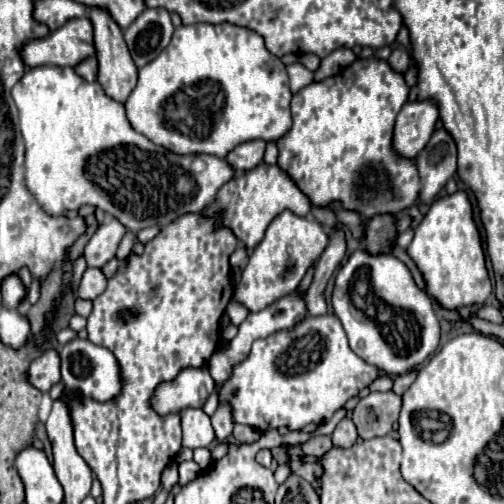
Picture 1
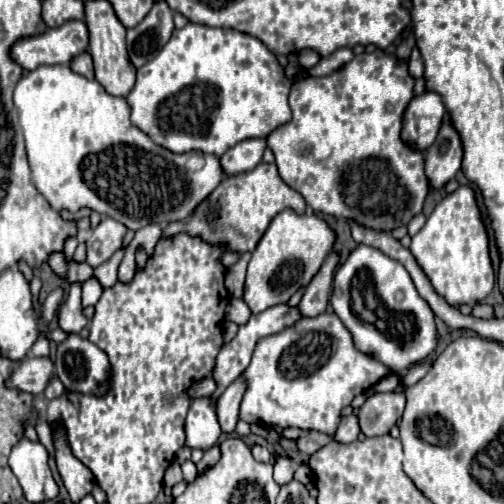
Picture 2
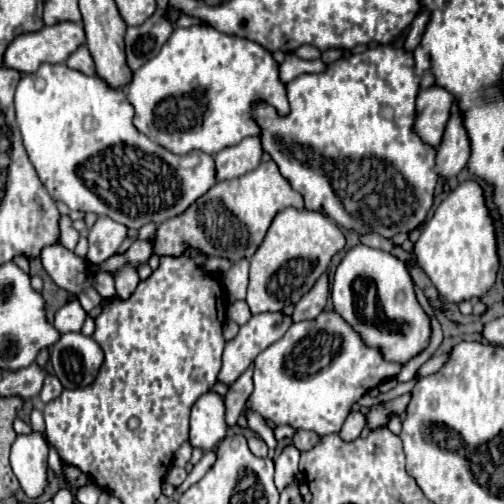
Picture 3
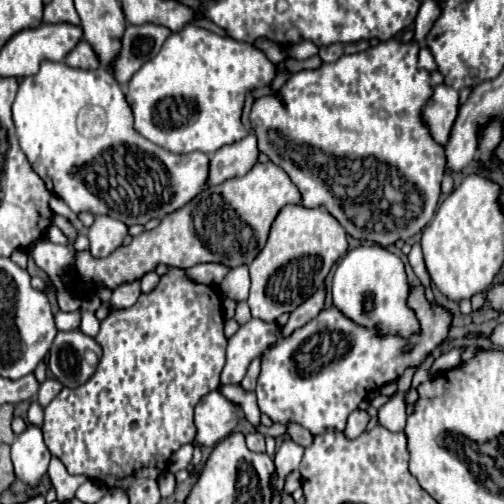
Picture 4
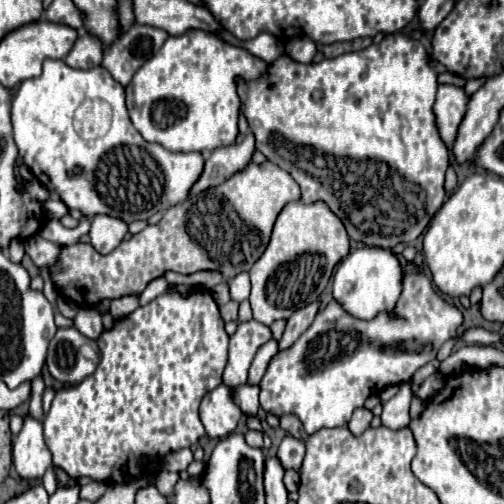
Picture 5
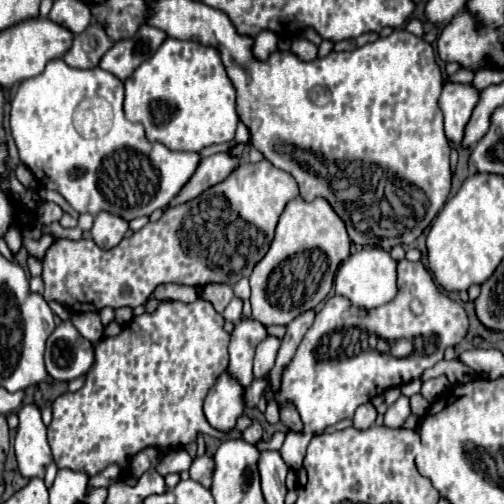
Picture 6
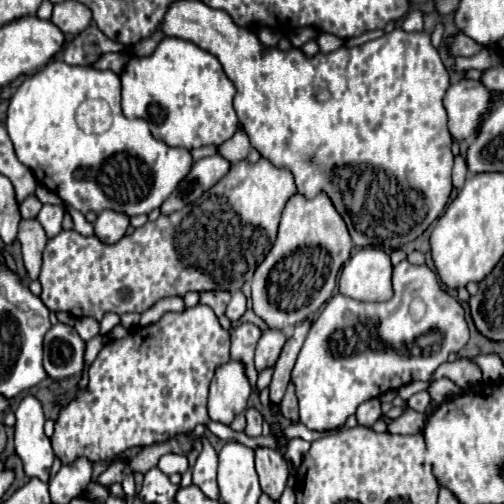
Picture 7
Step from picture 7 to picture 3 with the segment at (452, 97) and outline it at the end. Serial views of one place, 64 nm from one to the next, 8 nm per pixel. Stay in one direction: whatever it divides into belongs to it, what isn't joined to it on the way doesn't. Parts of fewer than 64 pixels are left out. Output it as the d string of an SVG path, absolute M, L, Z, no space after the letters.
M432 86L418 94L416 98L418 124L414 126L414 130L422 142L430 146L440 144L440 136L444 134L444 124L448 122L450 108L452 96L440 86Z

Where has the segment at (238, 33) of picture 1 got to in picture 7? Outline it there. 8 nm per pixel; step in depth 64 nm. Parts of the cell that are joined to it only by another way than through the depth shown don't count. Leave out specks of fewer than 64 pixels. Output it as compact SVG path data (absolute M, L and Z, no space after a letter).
M166 36L152 56L132 58L120 74L120 80L124 116L128 120L146 120L150 134L168 146L186 150L210 144L220 146L238 128L238 118L232 108L234 84L214 54L188 40Z

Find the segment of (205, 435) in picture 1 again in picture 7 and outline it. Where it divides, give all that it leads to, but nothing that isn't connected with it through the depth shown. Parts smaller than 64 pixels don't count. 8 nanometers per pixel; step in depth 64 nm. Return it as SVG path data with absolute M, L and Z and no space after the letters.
M228 362L216 370L210 384L208 396L208 416L214 422L230 424L234 416L246 410L252 386L244 376L244 366L240 362Z

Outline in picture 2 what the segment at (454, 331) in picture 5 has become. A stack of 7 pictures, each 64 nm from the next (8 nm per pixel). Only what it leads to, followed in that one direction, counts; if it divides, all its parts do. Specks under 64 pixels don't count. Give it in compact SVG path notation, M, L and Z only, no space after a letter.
M332 314L302 318L294 326L258 340L252 360L242 372L246 382L240 402L240 420L276 428L306 428L334 434L340 410L352 398L372 388L390 370L358 352L342 320Z

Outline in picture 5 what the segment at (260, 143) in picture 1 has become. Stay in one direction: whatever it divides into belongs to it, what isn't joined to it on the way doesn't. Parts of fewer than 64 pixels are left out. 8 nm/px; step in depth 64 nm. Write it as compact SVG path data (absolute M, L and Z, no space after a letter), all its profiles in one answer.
M248 132L240 144L216 148L212 154L208 154L204 172L202 172L200 180L196 182L196 188L192 188L190 194L218 186L224 180L228 180L230 176L234 176L236 172L244 170L250 164L254 150L256 148L254 148L254 134L252 132Z

